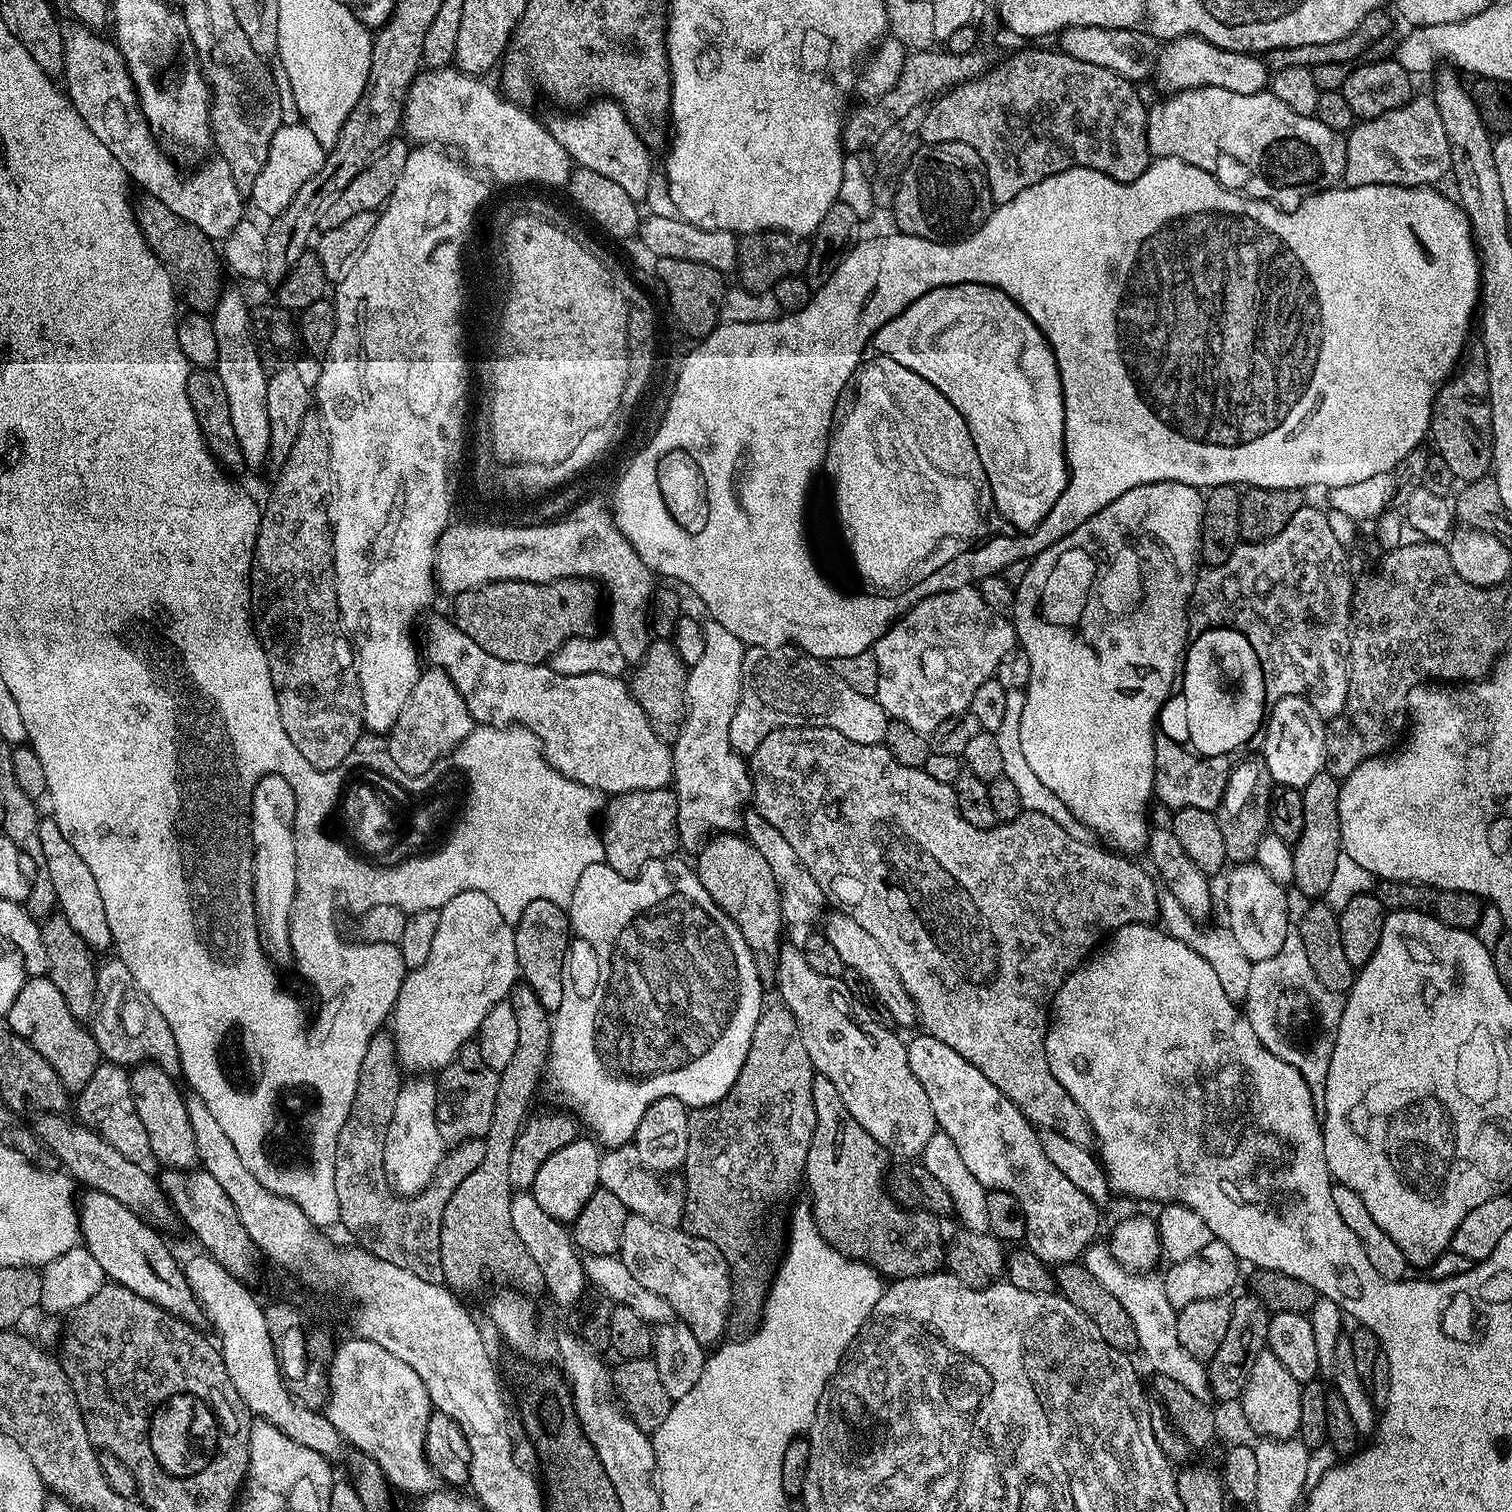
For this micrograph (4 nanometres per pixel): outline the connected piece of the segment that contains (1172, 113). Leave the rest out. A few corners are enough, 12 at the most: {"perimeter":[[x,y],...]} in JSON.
{"perimeter":[[1206,86],[1148,108],[1153,157],[1219,156],[1284,187],[1341,183],[1345,133],[1270,90]]}

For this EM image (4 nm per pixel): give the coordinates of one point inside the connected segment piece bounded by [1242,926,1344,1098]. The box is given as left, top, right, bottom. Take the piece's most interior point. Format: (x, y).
(1296, 1018)

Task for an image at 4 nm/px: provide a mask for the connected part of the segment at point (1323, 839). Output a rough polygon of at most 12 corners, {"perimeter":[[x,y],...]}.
{"perimeter":[[1314,774],[1292,848],[1292,884],[1322,898],[1338,866],[1341,781]]}

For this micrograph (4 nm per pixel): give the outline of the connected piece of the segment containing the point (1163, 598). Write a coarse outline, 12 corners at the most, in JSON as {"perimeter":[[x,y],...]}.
{"perimeter":[[1201,489],[1126,490],[1015,585],[1022,755],[1148,842]]}

